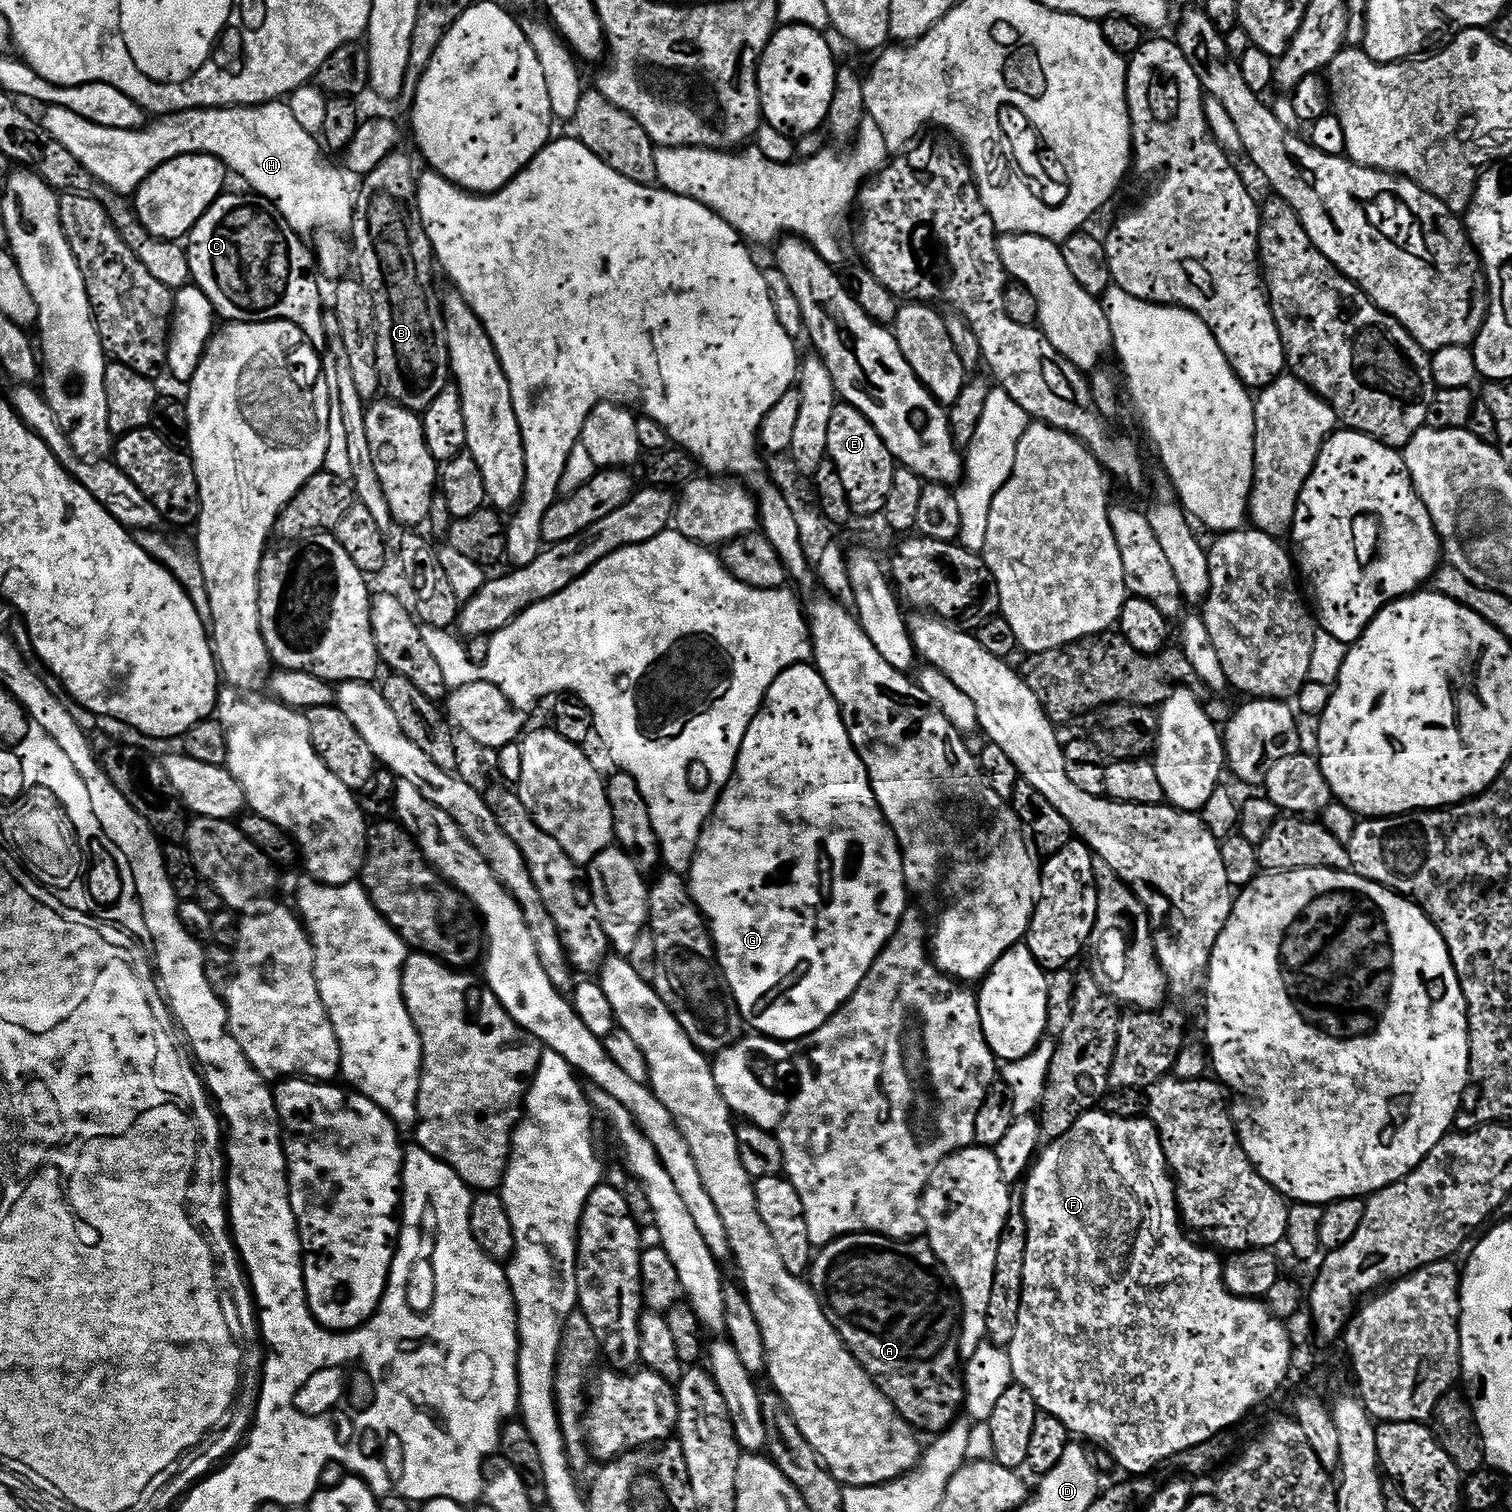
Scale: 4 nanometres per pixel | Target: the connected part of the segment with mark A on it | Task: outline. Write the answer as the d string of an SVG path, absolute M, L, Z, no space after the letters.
M873 1232L843 1236L815 1253L811 1276L810 1287L826 1318L902 1419L917 1430L947 1432L964 1408L964 1381L958 1368L956 1372L958 1352L953 1344L958 1332L958 1297L927 1239L888 1240Z

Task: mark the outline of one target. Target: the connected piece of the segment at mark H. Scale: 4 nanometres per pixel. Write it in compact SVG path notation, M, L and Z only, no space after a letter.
M271 100L268 104L252 104L248 108L191 108L185 112L161 115L153 119L156 120L153 124L151 121L134 130L114 130L110 126L98 126L94 122L86 122L86 118L78 118L74 110L65 108L48 106L43 111L42 123L45 130L71 154L77 164L82 165L99 183L114 192L135 193L146 177L158 170L158 166L179 156L210 154L228 165L235 175L237 172L252 187L249 189L255 195L263 196L274 204L284 215L286 222L290 222L292 229L298 233L315 233L320 229L340 230L338 228L352 223L354 192L353 189L348 189L348 184L344 181L345 173L340 173L330 161L324 160L320 153L321 141L313 133L302 130L286 102Z

